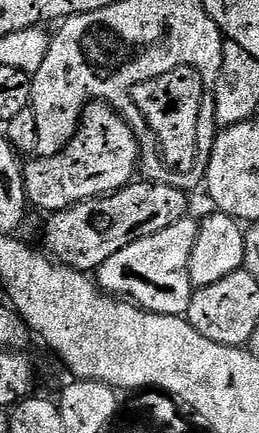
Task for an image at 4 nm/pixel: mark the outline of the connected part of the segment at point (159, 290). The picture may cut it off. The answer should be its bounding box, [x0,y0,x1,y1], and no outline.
[98,218,200,316]

